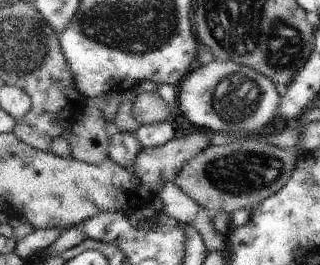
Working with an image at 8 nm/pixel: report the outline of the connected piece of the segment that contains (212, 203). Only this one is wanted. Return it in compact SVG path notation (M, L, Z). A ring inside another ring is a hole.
M238 140L224 146L208 146L204 152L194 156L182 166L174 184L190 196L202 208L218 214L232 212L236 208L254 208L266 198L280 192L280 188L290 180L290 174L298 162L298 154L272 146L260 140Z

